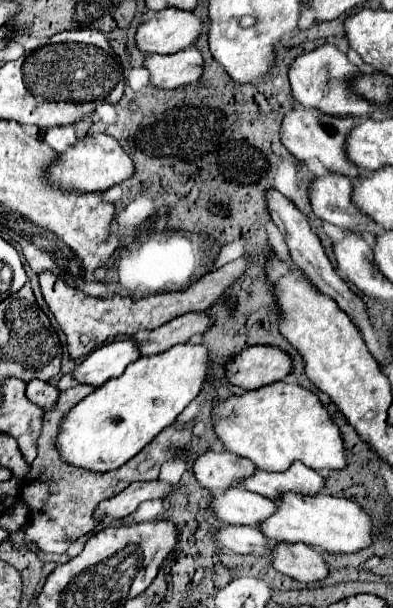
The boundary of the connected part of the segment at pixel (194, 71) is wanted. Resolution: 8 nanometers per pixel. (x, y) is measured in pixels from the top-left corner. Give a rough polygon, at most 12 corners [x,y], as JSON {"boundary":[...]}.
{"boundary":[[191,47],[145,55],[143,67],[157,89],[197,83],[201,53]]}

